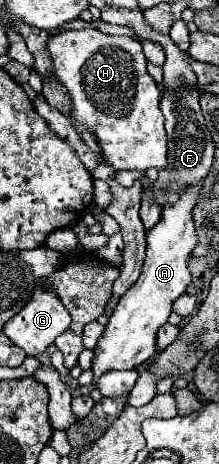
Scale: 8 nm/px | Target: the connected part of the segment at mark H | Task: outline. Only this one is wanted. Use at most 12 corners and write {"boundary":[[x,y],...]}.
{"boundary":[[48,37],[42,81],[116,171],[164,169],[160,89],[142,45]]}

